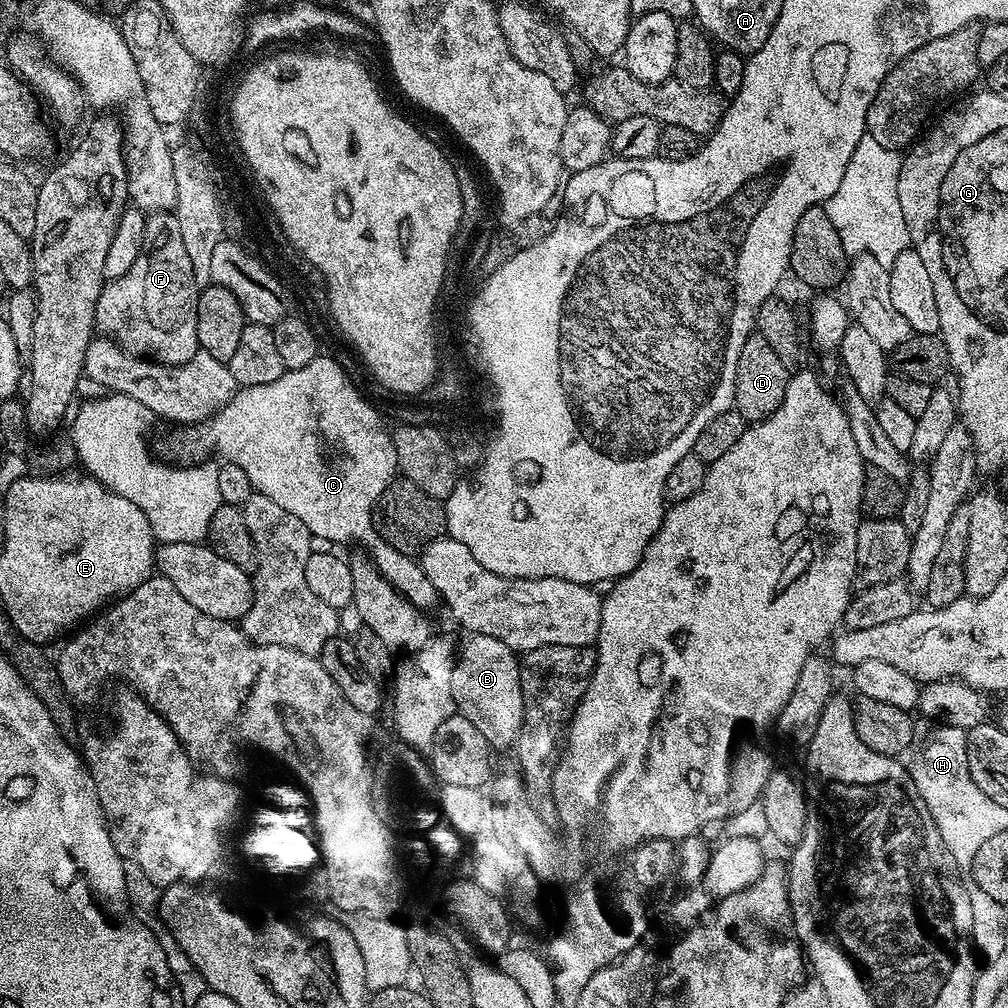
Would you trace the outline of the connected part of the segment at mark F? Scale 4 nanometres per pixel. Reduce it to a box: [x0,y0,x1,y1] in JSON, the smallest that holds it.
[96,211,201,366]

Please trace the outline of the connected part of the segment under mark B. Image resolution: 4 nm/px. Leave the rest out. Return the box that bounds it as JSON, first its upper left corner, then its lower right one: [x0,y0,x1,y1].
[452,636,524,749]

